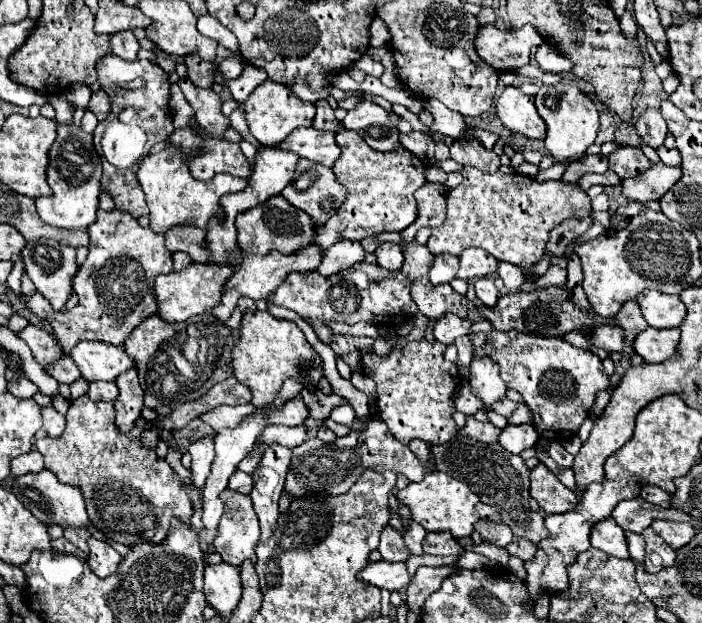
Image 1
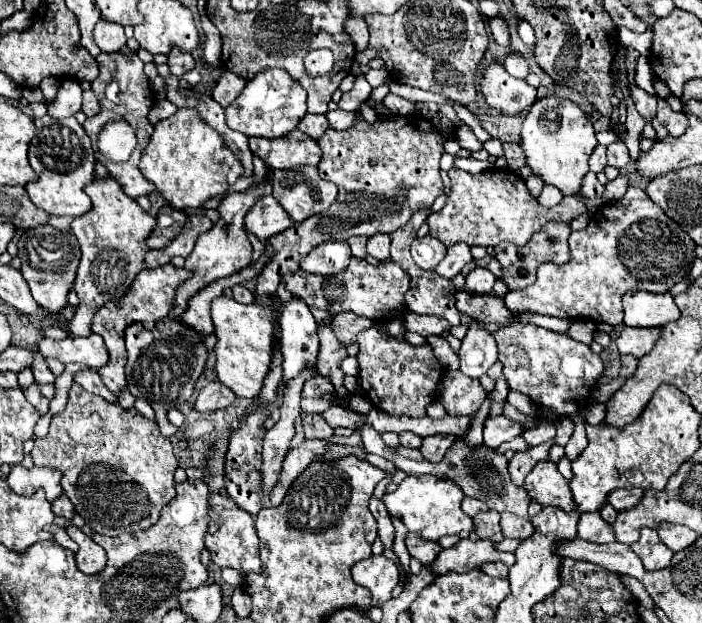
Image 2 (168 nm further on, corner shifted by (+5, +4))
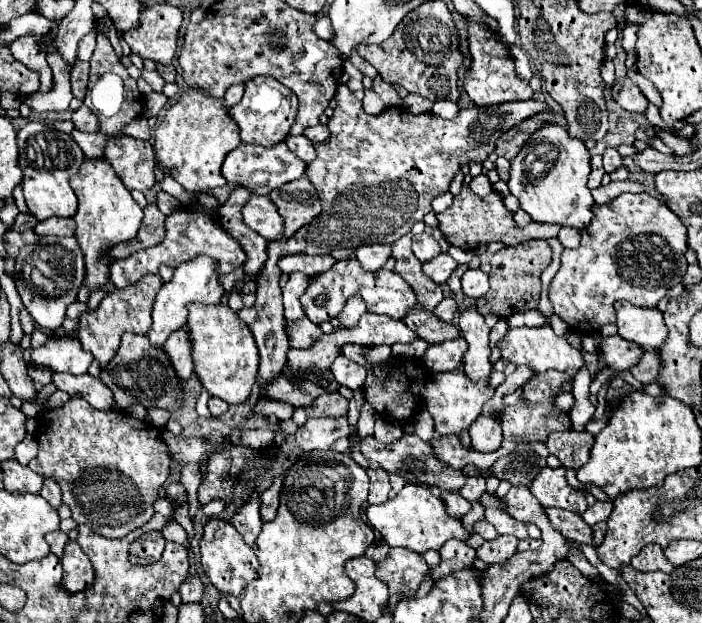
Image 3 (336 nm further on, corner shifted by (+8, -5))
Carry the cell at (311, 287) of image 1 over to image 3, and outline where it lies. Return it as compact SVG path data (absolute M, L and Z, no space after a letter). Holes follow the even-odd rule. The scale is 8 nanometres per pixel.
M338 260L336 266L332 266L332 270L318 274L310 282L308 290L302 294L300 304L304 306L306 318L320 324L320 322L336 318L352 294L360 294L366 300L368 312L388 314L398 320L402 320L406 316L406 310L416 304L416 294L414 294L412 286L398 272L384 270L384 268L380 268L380 272L366 272L366 270L362 270L358 260Z

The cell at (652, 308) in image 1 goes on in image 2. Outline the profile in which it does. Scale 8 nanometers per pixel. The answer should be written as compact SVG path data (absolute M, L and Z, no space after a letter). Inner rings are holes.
M627 291L623 295L625 325L629 327L663 327L679 319L679 307L671 293Z

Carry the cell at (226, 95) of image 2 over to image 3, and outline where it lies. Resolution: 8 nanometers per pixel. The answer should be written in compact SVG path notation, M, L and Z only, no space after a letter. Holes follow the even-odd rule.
M234 84L228 92L226 92L226 106L230 108L230 106L234 106L234 104L238 104L240 100L242 100L242 96L244 96L244 84Z

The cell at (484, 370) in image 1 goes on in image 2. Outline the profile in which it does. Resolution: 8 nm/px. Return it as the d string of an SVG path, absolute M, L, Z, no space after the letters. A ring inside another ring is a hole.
M473 319L457 355L461 361L459 369L471 379L479 379L497 361L497 343L493 335L483 329L483 323Z

